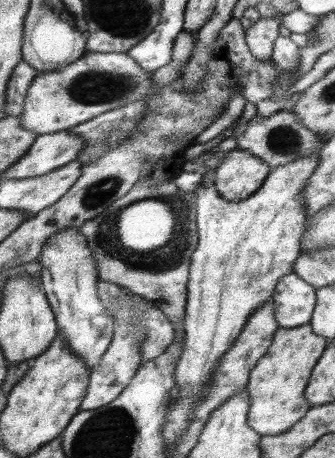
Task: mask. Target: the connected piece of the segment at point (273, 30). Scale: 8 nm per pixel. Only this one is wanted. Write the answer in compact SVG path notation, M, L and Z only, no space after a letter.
M281 16L259 17L259 20L244 31L245 42L248 49L259 60L266 61L272 58L273 45L279 36Z

